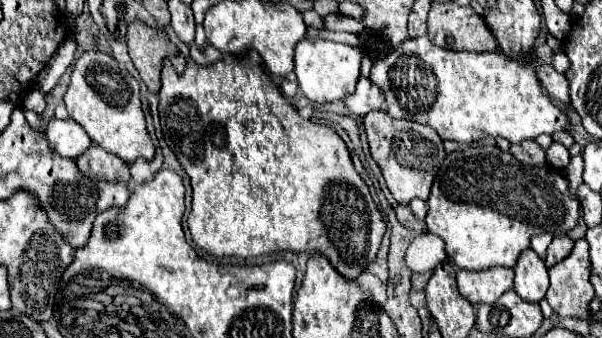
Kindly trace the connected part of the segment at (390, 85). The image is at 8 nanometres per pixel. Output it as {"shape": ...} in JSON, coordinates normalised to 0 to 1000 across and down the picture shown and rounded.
{"shape":[[[709,104],[676,115],[650,163],[626,180],[613,228],[640,281],[643,334],[653,352],[679,352],[713,370],[736,417],[789,423],[836,405],[869,423],[899,393],[942,382],[942,334],[899,275],[885,204],[872,204],[826,157],[759,157],[713,121]]]}

